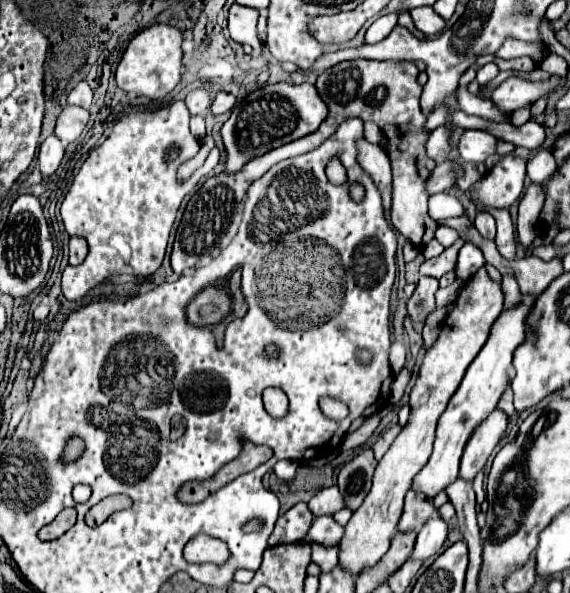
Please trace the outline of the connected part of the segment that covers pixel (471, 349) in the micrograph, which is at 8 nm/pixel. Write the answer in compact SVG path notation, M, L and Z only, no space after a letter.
M480 269L466 285L462 287L454 309L448 313L436 343L426 351L416 383L410 391L410 419L402 433L396 437L388 453L376 467L372 489L366 495L364 503L354 511L352 519L344 527L344 537L340 541L340 563L352 573L360 573L364 567L376 565L378 559L388 551L390 539L396 533L398 519L402 515L404 495L412 485L416 473L426 465L432 453L432 441L436 431L436 421L446 409L450 397L456 393L468 365L474 361L478 351L484 347L492 321L504 309L504 291L498 281L494 281L486 269Z

